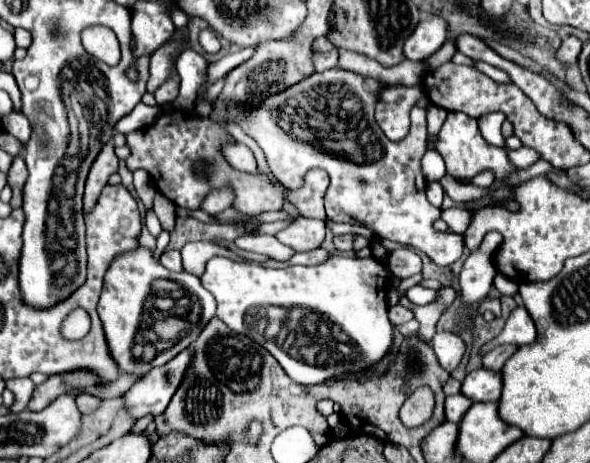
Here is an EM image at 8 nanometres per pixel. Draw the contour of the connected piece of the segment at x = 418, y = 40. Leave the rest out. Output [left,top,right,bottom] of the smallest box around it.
[403,16,447,62]

